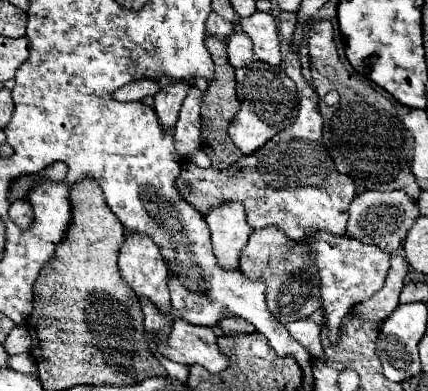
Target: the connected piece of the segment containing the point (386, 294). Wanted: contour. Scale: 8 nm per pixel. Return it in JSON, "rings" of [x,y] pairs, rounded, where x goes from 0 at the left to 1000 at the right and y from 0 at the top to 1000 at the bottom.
{"rings":[[[923,650],[914,660],[914,685],[909,685],[900,731],[876,757],[867,757],[857,772],[829,783],[825,808],[834,803],[834,813],[848,813],[857,824],[900,818],[914,803],[914,793],[932,777],[932,747],[942,737],[946,701],[951,701],[951,670],[942,655]]]}

